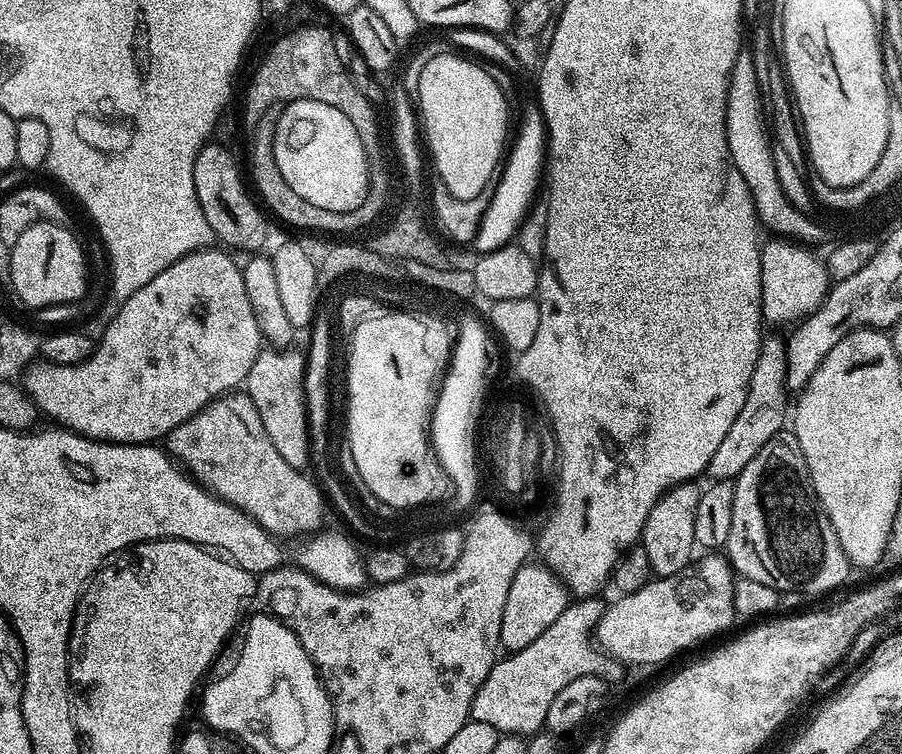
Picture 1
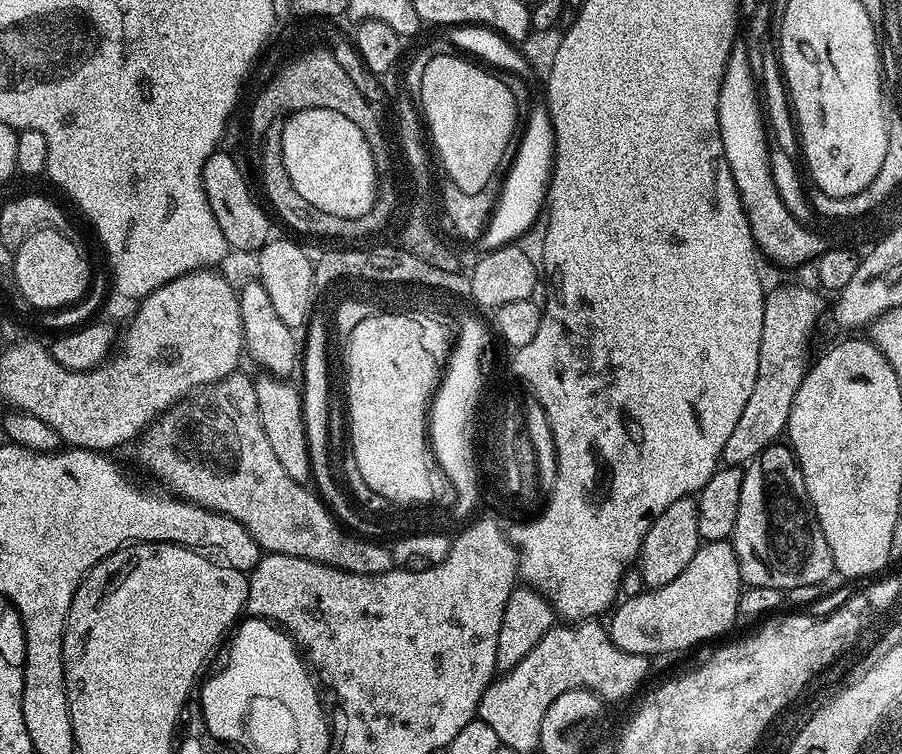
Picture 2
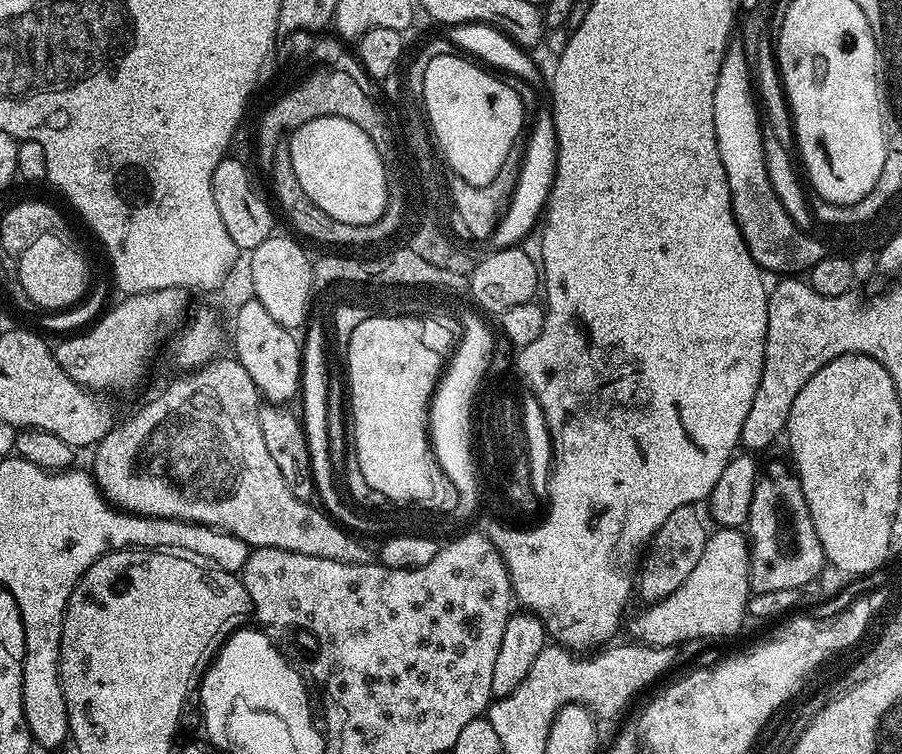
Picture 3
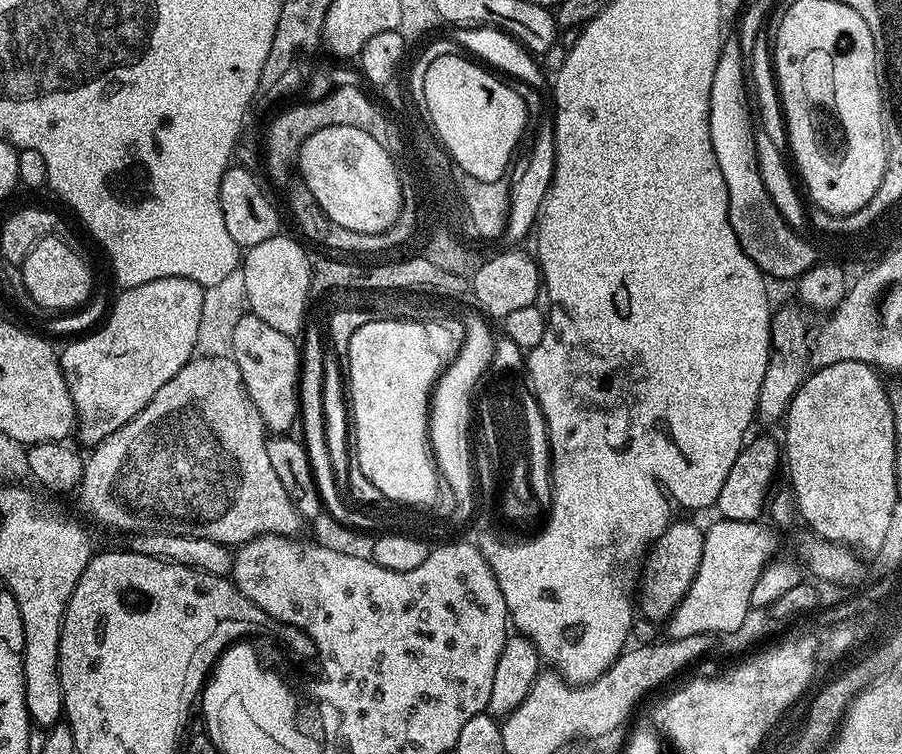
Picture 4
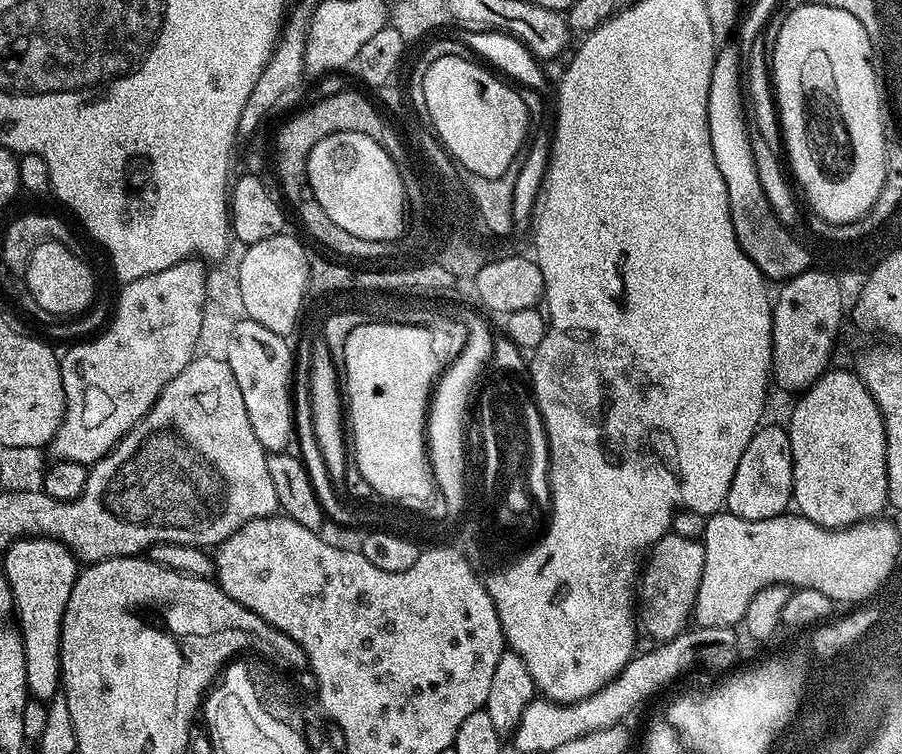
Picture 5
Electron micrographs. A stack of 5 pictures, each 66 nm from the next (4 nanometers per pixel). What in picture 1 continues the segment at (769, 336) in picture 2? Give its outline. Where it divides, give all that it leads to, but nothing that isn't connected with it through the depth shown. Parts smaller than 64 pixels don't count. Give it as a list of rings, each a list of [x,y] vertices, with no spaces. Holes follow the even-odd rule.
[[[772,336],[763,341],[758,354],[758,362],[754,362],[754,374],[750,374],[750,386],[746,394],[746,402],[742,402],[742,410],[738,410],[738,418],[734,418],[734,426],[726,430],[726,438],[714,450],[714,458],[710,458],[707,475],[713,481],[730,480],[735,481],[736,477],[770,442],[774,437],[779,436],[786,424],[786,417],[790,412],[790,389],[788,383],[788,349],[783,339]]]

